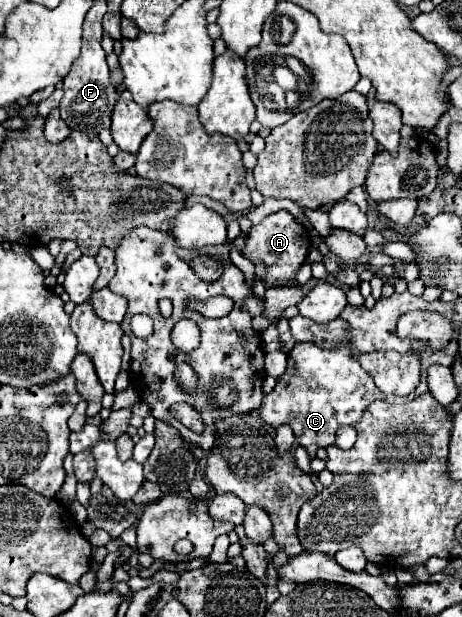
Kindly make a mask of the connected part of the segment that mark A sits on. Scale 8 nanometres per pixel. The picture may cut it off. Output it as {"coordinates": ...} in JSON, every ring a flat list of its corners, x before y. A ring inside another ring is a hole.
{"coordinates":[[277,211,267,215,259,225,251,227,245,237,245,249,243,257,247,257,251,263,261,261,265,265,265,277,261,277,261,283,265,287,293,287,297,285,297,271,305,263,311,249,311,237,309,231,295,221,295,217,287,211]]}

